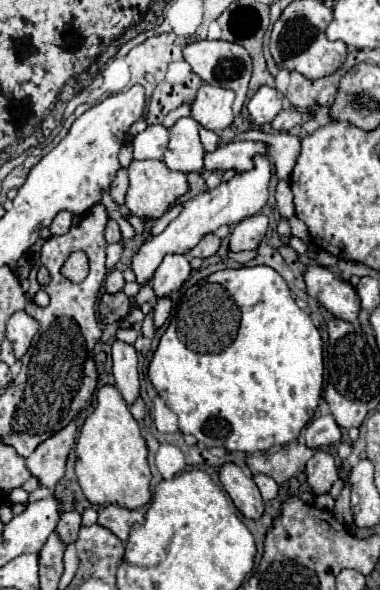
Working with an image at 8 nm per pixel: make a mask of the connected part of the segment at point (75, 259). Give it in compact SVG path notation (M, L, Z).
M73 252L69 256L69 260L65 260L61 272L71 282L81 282L89 274L89 260L87 260L85 252Z

